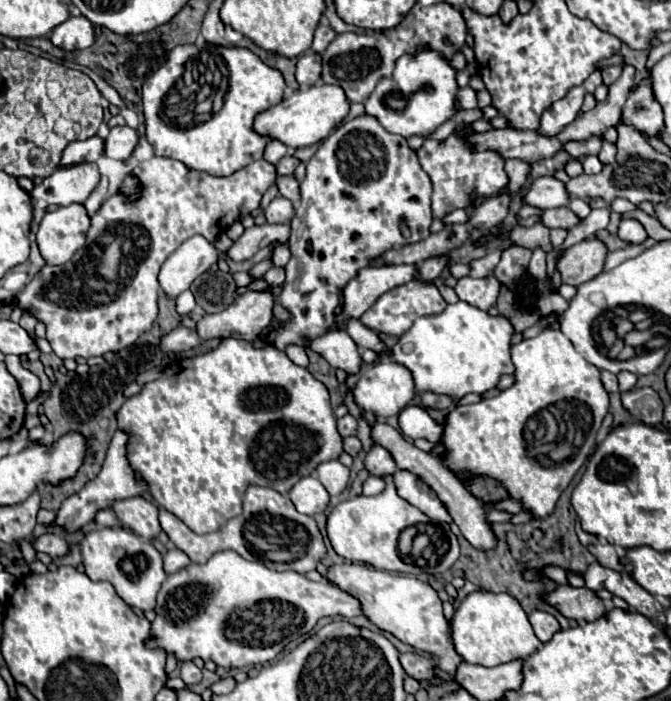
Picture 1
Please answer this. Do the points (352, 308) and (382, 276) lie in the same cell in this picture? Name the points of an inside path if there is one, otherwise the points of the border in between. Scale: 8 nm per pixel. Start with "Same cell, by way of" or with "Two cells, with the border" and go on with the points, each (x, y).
Same cell, by way of (369, 291)

